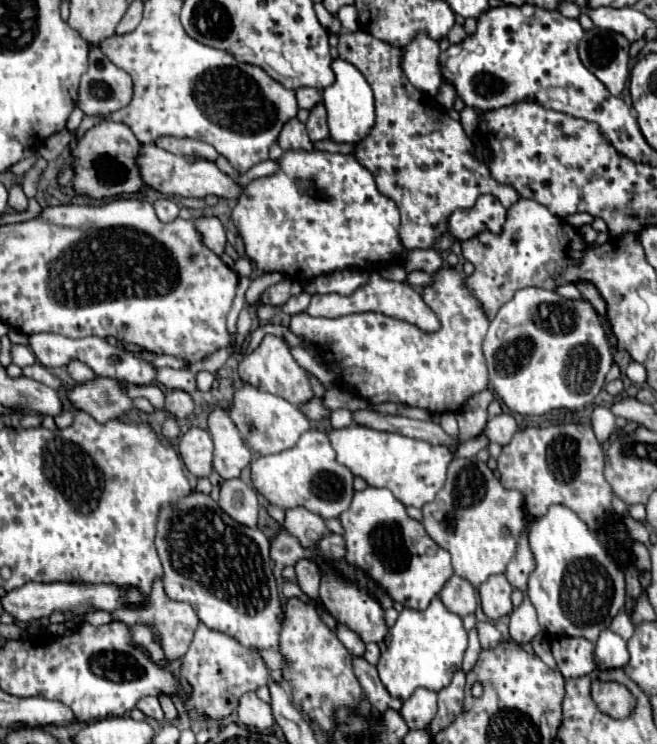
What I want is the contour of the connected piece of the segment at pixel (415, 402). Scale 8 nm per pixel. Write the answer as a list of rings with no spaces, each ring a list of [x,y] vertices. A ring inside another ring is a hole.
[[[443,267],[437,271],[437,279],[431,287],[419,289],[423,301],[437,313],[441,321],[441,329],[437,333],[423,333],[415,325],[391,319],[383,313],[355,313],[337,319],[329,317],[311,317],[307,313],[297,313],[291,317],[289,329],[295,335],[309,339],[317,349],[325,349],[325,355],[335,359],[339,365],[339,377],[345,385],[355,389],[369,403],[405,403],[409,407],[421,407],[431,413],[455,413],[467,401],[467,397],[487,389],[487,367],[483,357],[483,339],[487,335],[489,321],[483,315],[477,299],[463,287],[463,275],[451,267]]]

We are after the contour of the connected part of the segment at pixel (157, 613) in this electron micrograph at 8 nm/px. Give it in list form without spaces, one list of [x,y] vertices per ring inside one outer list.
[[[161,579],[155,581],[155,587],[153,587],[153,593],[151,593],[151,607],[149,609],[143,609],[143,611],[131,611],[131,609],[115,609],[111,611],[113,619],[115,621],[121,621],[125,625],[133,625],[133,623],[141,623],[141,625],[153,625],[161,637],[161,647],[167,655],[167,659],[179,659],[185,655],[187,647],[191,645],[191,639],[193,639],[193,633],[199,625],[199,617],[197,613],[193,611],[193,607],[189,603],[177,603],[177,601],[171,601],[165,591],[163,591],[163,582]]]

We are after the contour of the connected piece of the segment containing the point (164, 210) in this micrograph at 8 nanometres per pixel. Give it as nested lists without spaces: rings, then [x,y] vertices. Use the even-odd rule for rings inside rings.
[[[161,199],[154,203],[156,214],[160,221],[169,223],[179,215],[179,207],[171,199]]]

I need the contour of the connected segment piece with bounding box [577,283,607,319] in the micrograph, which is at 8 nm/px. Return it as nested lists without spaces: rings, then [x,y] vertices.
[[[577,283],[577,287],[579,287],[579,291],[583,293],[583,297],[599,311],[599,315],[603,315],[603,317],[607,319],[607,315],[605,315],[605,301],[601,299],[599,291],[597,291],[591,283]]]

